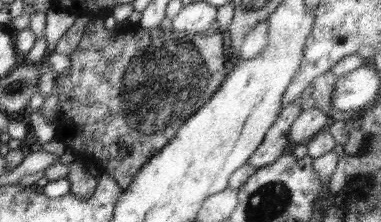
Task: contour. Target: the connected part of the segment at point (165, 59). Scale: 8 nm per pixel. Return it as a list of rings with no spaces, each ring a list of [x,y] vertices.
[[[96,19],[88,27],[76,49],[69,55],[70,66],[56,79],[58,89],[58,114],[55,120],[55,140],[70,150],[83,164],[95,165],[101,174],[117,180],[122,190],[136,178],[140,168],[152,160],[152,156],[164,148],[180,126],[211,100],[214,92],[224,84],[224,38],[213,24],[208,32],[177,34],[172,30],[153,28],[142,30],[106,29],[102,19]]]

